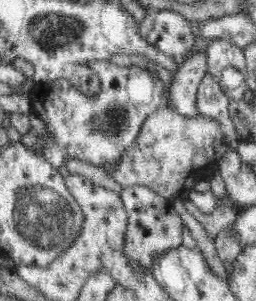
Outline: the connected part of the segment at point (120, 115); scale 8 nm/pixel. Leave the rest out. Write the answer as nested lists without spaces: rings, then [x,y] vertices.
[[[108,59],[92,60],[87,66],[96,72],[102,83],[98,96],[86,96],[68,79],[54,79],[35,84],[30,91],[32,112],[45,124],[47,137],[34,135],[34,128],[22,133],[22,144],[35,153],[43,150],[43,158],[54,168],[65,171],[66,160],[81,160],[112,173],[119,164],[126,148],[132,146],[149,114],[164,106],[165,85],[158,79],[155,68],[118,67]]]

